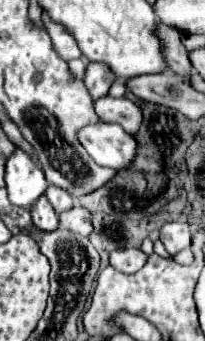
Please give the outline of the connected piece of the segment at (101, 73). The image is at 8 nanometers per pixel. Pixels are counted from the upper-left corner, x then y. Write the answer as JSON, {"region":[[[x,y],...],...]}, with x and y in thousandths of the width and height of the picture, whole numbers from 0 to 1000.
{"region":[[[429,185],[410,238],[420,238],[420,255],[429,255],[449,290],[488,290],[488,284],[527,279],[527,261],[566,238],[566,220],[546,214],[546,202],[527,202],[527,191]]]}

